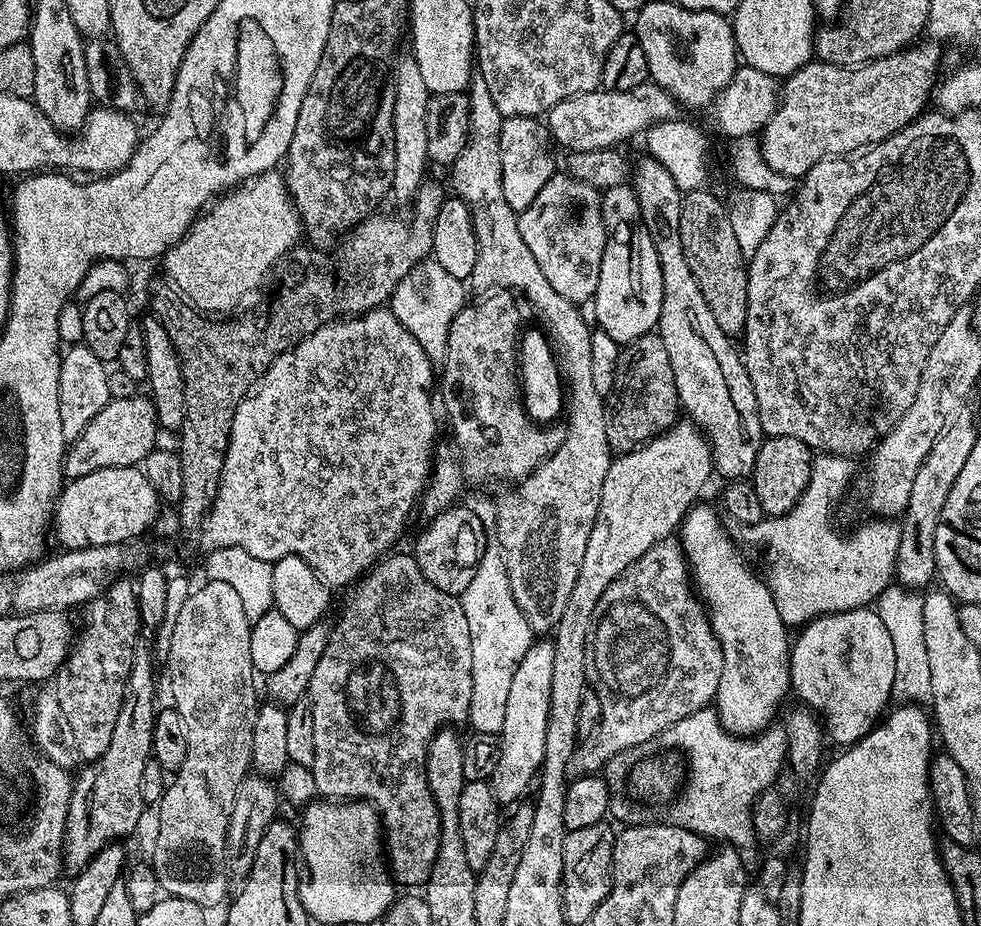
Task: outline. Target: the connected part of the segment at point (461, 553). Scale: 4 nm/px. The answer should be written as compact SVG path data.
M453 506L427 521L424 533L416 540L414 555L422 574L438 590L451 596L459 596L470 586L470 578L474 578L476 563L480 560L481 544L484 540L484 527L478 522L478 514L474 514L466 506Z

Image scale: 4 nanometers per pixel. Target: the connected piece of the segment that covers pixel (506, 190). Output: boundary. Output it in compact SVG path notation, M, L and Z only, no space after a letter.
M508 116L502 124L499 153L502 154L502 192L512 209L523 211L554 176L558 165L552 154L551 133L547 125L537 117Z

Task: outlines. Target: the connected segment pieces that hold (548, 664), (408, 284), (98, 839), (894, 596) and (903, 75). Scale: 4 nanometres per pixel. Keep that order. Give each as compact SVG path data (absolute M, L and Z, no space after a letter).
M537 639L526 650L526 658L518 662L518 670L514 670L514 678L510 681L510 694L506 697L506 722L504 731L499 733L500 757L490 781L496 800L501 806L512 806L521 799L520 796L528 787L533 787L537 779L540 764L544 761L546 750L546 722L550 718L550 682L554 675L554 646L551 639Z
M434 258L419 263L398 282L390 299L390 307L394 318L398 318L414 334L414 338L428 351L433 362L443 362L448 356L448 335L454 318L464 309L465 281L454 278Z
M137 647L132 653L132 665L128 671L128 681L124 687L122 706L118 710L118 722L114 722L114 730L110 734L110 746L106 746L106 754L96 760L89 760L83 765L80 773L75 773L70 794L70 806L66 814L64 827L64 848L62 860L72 870L84 868L106 847L123 841L136 828L140 815L146 811L142 798L142 770L150 762L152 755L152 727L156 721L157 705L152 705L156 696L156 680L152 677L152 656L146 649Z
M899 582L888 584L874 605L878 618L882 618L882 626L886 626L890 634L890 642L894 642L893 697L908 706L924 706L932 698L930 658L926 655L926 638L922 626L923 605L924 598L919 591L905 588Z
M927 42L921 48L917 46L909 47L907 50L901 50L892 56L884 56L881 60L872 60L868 64L861 64L859 68L840 68L837 64L825 64L823 62L809 62L804 67L793 72L791 76L783 81L782 91L778 96L776 112L768 120L762 129L762 135L759 137L758 143L760 153L764 156L764 161L770 166L770 170L776 170L778 174L786 174L793 178L802 178L811 168L818 162L829 158L848 158L853 154L859 153L861 150L872 147L873 144L881 144L886 138L890 138L895 132L902 131L907 124L912 123L917 116L925 111L926 105L929 103L930 97L934 92L934 85L937 83L936 67L940 64L940 48L941 45L936 42Z

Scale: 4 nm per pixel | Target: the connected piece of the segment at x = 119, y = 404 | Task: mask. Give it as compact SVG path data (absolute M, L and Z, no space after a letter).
M121 394L109 399L108 404L82 430L77 440L67 445L64 457L64 475L68 478L85 476L103 468L131 468L147 458L148 452L157 447L156 407L144 396Z

